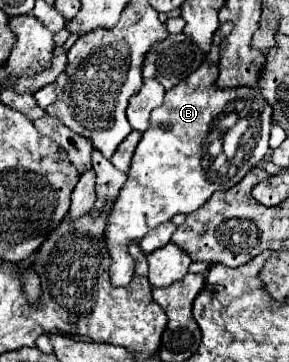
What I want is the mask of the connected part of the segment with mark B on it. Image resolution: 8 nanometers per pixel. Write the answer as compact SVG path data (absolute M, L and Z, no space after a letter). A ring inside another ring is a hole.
M231 22L221 24L203 64L189 78L165 92L165 102L153 110L149 128L143 132L135 148L127 182L109 212L105 228L107 250L113 260L109 266L113 286L127 286L131 282L135 260L127 252L129 242L141 240L143 234L171 220L175 214L195 212L211 198L213 192L233 188L269 152L271 108L259 90L247 86L223 90L215 86L219 70L219 42L231 28ZM231 120L243 120L245 130L235 154L231 158L217 158L223 154L221 144L225 134L231 130Z

